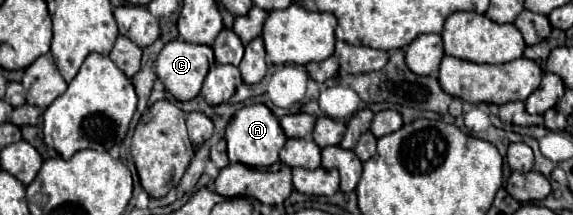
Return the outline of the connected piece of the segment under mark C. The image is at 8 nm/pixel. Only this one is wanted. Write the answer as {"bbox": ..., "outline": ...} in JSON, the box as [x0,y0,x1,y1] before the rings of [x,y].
{"bbox":[155,38,214,100],"outline":[[[177,38],[167,42],[159,52],[155,74],[177,100],[193,100],[201,92],[205,74],[214,63],[213,58],[209,46]]]}

